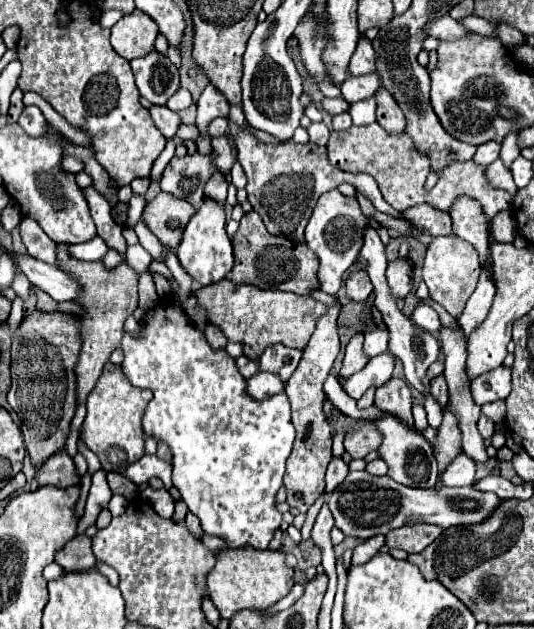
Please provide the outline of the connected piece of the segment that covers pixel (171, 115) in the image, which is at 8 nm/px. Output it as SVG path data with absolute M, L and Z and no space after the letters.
M151 106L149 112L151 112L151 118L153 118L153 124L161 130L161 134L165 138L173 138L175 130L181 122L179 116L173 110L169 110L167 106Z

